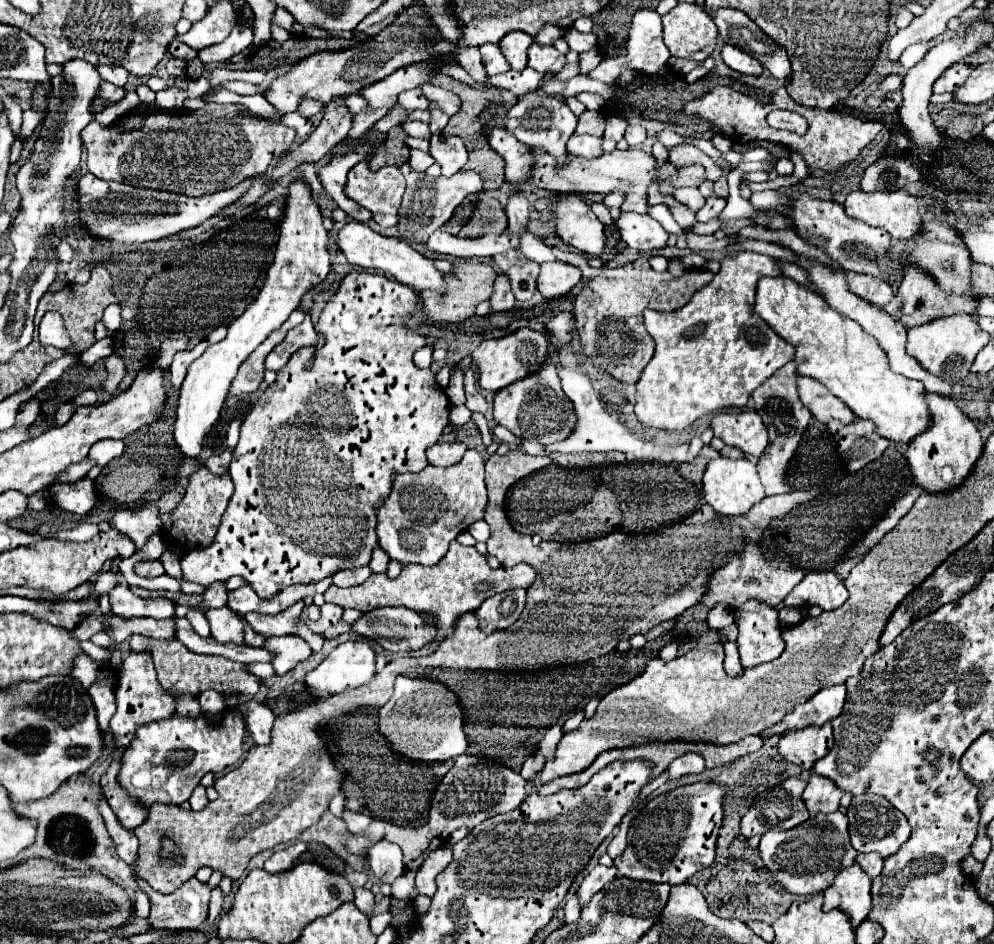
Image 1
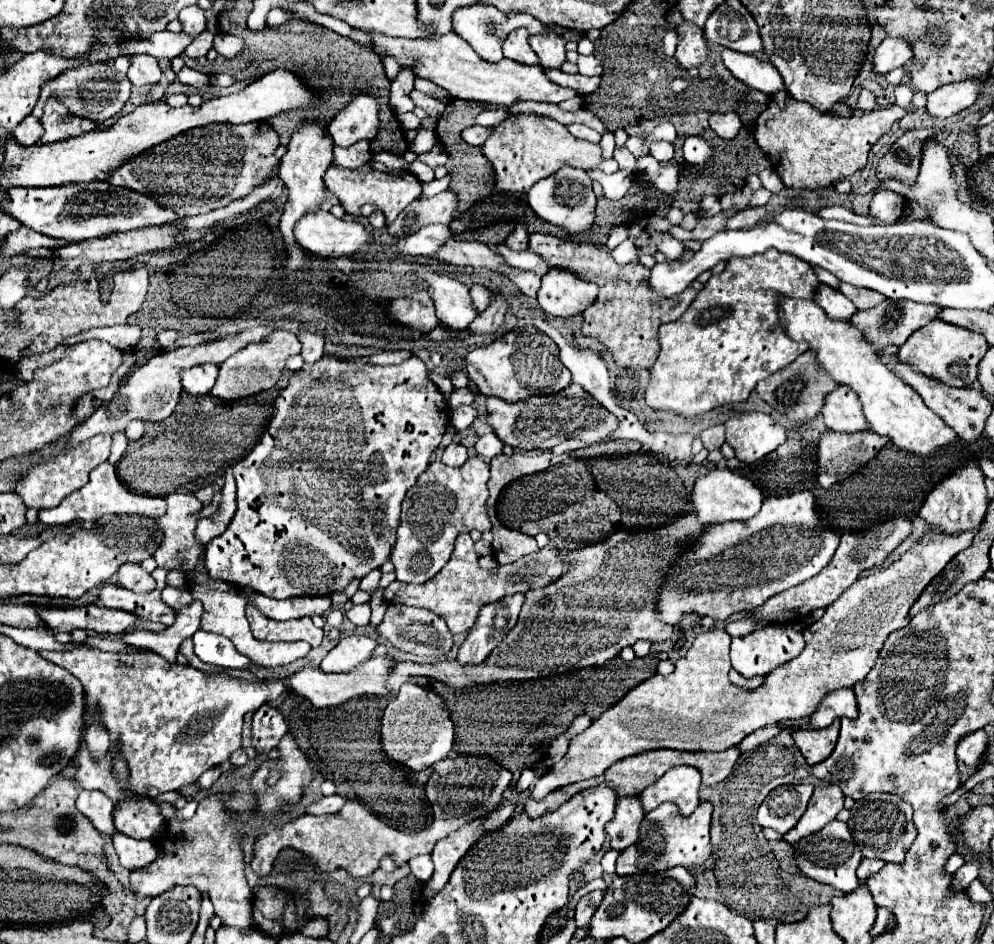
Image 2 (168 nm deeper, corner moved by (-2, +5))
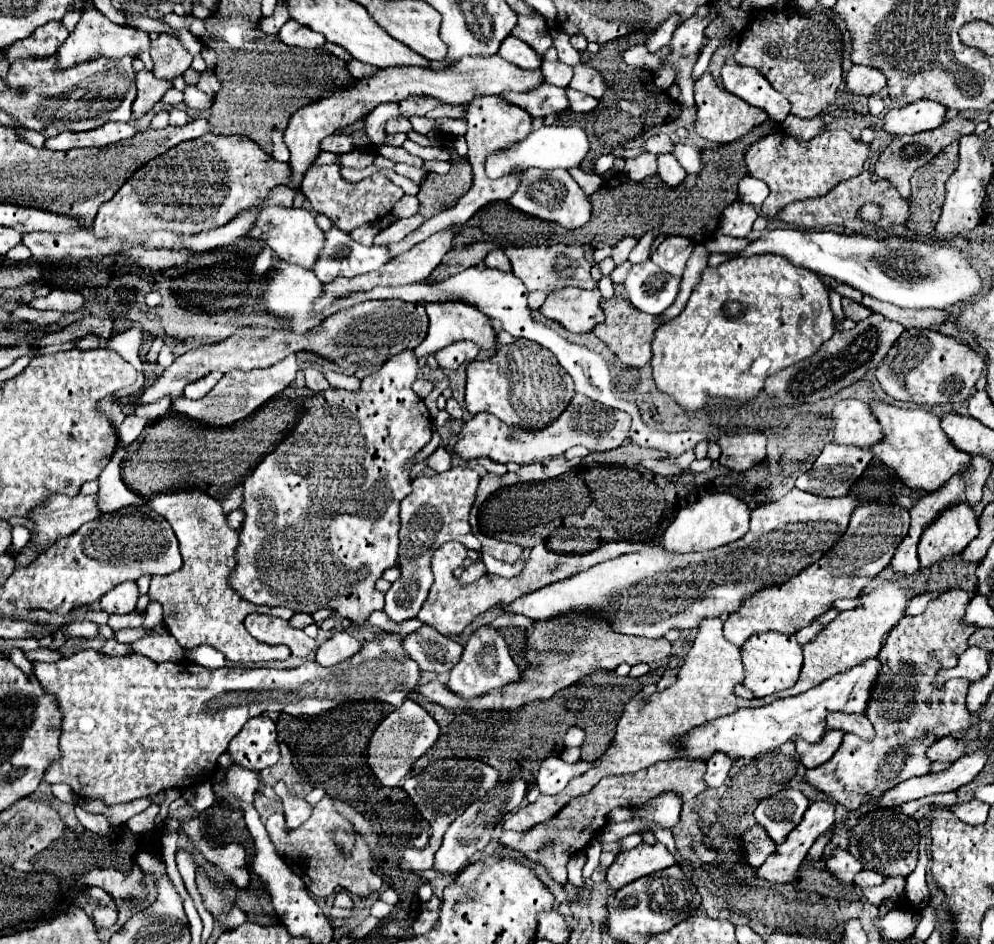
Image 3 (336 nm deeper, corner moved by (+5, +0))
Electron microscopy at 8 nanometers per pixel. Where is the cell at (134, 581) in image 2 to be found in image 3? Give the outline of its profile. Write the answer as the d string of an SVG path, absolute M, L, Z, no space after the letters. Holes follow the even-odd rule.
M125 581L123 585L111 589L107 595L101 597L101 607L107 613L127 613L127 611L135 609L137 599L139 599L137 583L135 581L131 581L131 583Z

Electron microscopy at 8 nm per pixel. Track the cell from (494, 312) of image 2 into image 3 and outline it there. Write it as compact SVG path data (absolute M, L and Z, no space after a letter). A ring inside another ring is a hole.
M459 341L455 345L449 345L445 349L441 349L435 357L437 357L437 363L439 367L445 367L445 369L455 369L463 363L469 363L473 359L479 357L479 345L471 345L471 341Z

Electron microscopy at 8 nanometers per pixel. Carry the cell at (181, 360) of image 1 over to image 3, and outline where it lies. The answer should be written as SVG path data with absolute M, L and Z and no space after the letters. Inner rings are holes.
M213 371L213 373L209 373L207 377L201 377L199 381L193 381L191 385L185 387L185 397L187 397L187 399L201 399L201 397L205 397L205 395L209 393L209 389L215 387L221 377L223 377L223 373Z

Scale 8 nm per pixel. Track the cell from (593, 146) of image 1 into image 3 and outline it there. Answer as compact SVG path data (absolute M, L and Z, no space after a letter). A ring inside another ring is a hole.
M545 125L537 131L533 131L527 139L519 141L511 149L493 153L487 157L487 175L489 177L503 177L511 171L523 171L529 167L539 167L539 169L579 169L581 161L585 159L589 151L589 139L587 133L581 127L565 127L565 125Z

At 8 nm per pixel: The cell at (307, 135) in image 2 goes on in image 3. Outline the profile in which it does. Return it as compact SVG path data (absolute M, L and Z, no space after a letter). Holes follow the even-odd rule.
M499 55L493 57L463 57L451 67L445 69L423 69L423 67L395 67L395 69L381 69L377 75L367 77L367 79L357 79L355 85L345 89L343 93L333 93L317 103L305 105L299 109L291 119L285 129L285 145L291 153L289 165L291 165L291 181L301 183L309 167L315 163L315 157L321 153L321 141L335 133L339 127L347 127L367 115L371 109L375 109L379 103L395 101L399 103L401 99L409 95L429 95L435 97L443 103L449 105L461 105L469 103L475 97L485 97L485 95L499 95L505 91L529 91L543 83L541 69L535 71L525 71L517 69L515 65L503 61Z

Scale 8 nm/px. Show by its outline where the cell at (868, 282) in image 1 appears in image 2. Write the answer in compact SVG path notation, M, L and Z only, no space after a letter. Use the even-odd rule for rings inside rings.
M842 284L840 292L846 298L850 298L858 310L870 310L884 300L884 296L878 292L870 292L868 288L858 288L858 286L850 286L850 284Z

